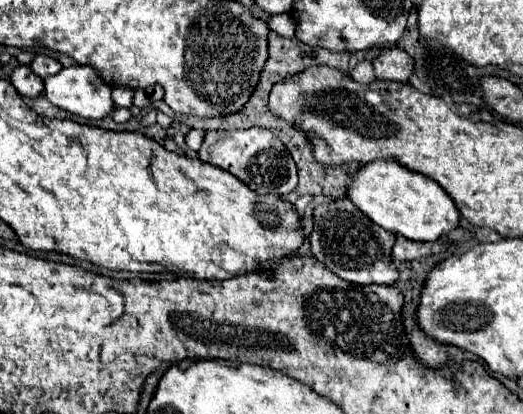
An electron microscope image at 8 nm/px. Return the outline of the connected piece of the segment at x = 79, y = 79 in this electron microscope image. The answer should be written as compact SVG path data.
M75 64L75 66L63 68L59 74L49 76L49 78L43 80L43 82L45 82L45 98L47 98L53 106L57 106L57 108L61 108L61 110L67 110L67 112L71 112L71 114L75 114L75 116L101 120L101 118L109 116L111 110L115 108L115 102L113 102L111 92L109 92L111 86L103 84L103 82L97 78L97 74L93 72L93 68L89 68L89 66L79 66L79 64Z

